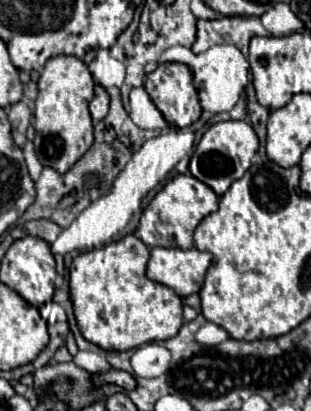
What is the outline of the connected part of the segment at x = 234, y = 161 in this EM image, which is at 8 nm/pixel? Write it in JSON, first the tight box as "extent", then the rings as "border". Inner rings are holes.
{"extent":[189,120,259,196],"border":[[[245,120],[217,122],[217,124],[209,126],[209,130],[199,140],[199,144],[191,156],[189,170],[197,180],[205,182],[207,186],[211,186],[215,190],[215,194],[221,196],[221,194],[225,194],[225,190],[231,186],[233,180],[239,180],[249,170],[251,158],[255,156],[257,148],[259,148],[257,134],[253,132],[251,124],[247,124]]]}

